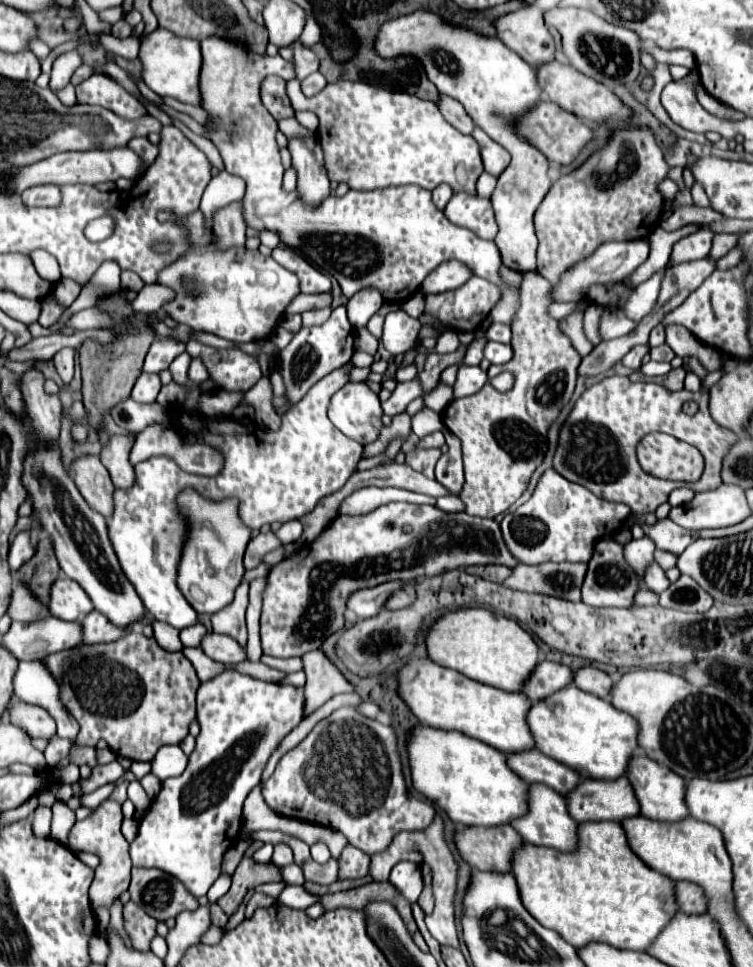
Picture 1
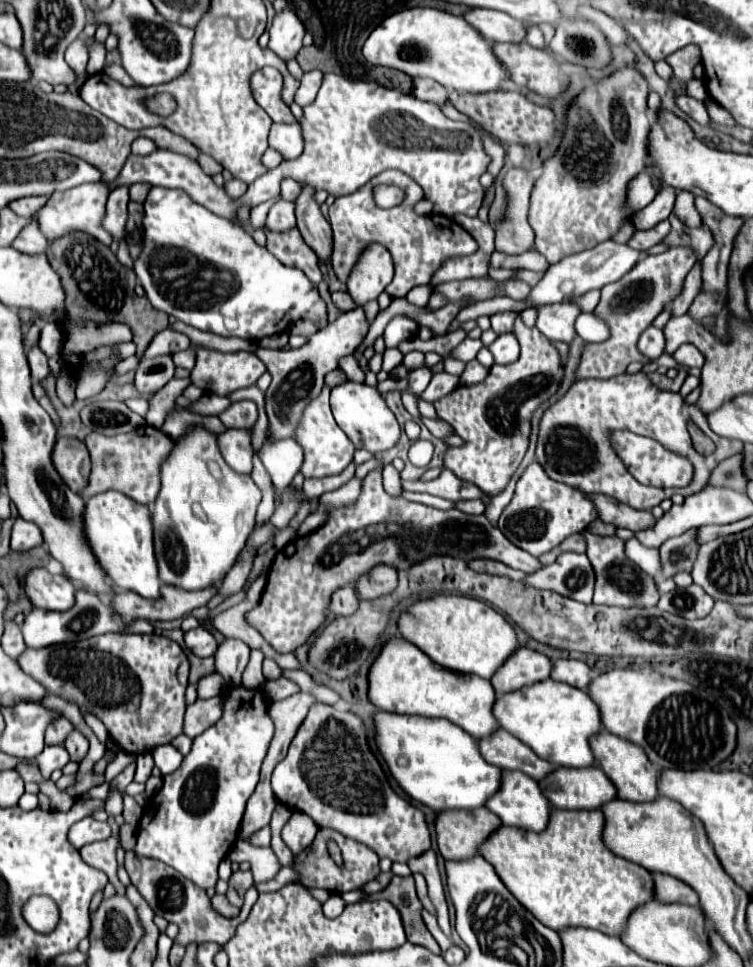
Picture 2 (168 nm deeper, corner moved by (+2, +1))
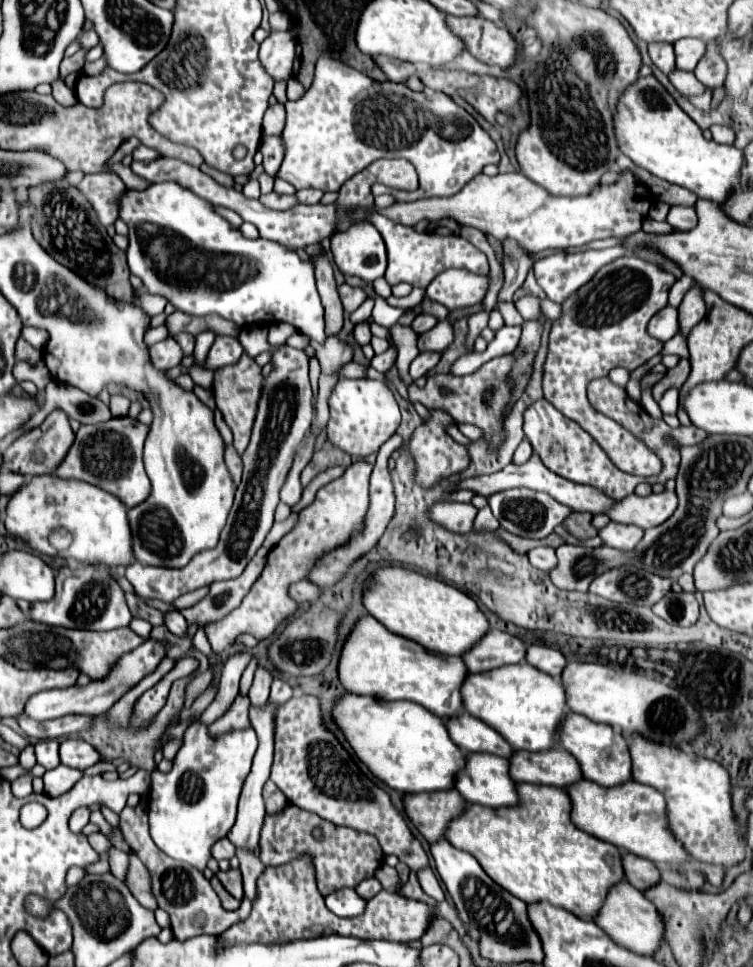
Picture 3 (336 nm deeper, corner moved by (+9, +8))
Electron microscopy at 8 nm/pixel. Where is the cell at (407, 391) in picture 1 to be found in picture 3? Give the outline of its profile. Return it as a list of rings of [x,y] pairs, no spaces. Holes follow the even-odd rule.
[[[424,351],[424,353],[420,353],[420,355],[412,361],[412,365],[410,365],[410,377],[416,381],[418,377],[426,375],[432,367],[436,367],[438,361],[440,361],[440,353],[434,353],[434,351]]]

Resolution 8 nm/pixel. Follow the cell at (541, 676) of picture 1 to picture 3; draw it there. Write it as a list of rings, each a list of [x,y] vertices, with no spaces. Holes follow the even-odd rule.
[[[490,629],[478,645],[474,645],[466,655],[462,655],[462,661],[466,663],[470,673],[482,673],[490,671],[502,665],[514,665],[522,663],[526,657],[526,645],[504,631]]]

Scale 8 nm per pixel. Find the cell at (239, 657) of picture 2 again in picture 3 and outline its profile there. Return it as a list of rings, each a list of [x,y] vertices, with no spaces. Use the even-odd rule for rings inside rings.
[[[248,653],[234,655],[228,661],[224,661],[218,693],[216,693],[214,701],[206,707],[206,711],[200,715],[202,723],[212,725],[216,719],[220,719],[230,709],[230,705],[234,703],[234,699],[238,695],[238,683],[240,683],[240,677],[242,677],[248,661],[250,661]]]

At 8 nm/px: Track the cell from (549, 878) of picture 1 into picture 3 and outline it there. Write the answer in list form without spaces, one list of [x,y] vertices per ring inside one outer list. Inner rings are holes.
[[[518,783],[518,793],[522,795],[522,807],[498,807],[494,811],[470,803],[456,823],[446,829],[446,841],[474,855],[490,879],[524,903],[544,899],[582,919],[592,919],[600,911],[608,889],[624,879],[620,849],[572,825],[566,791]]]

